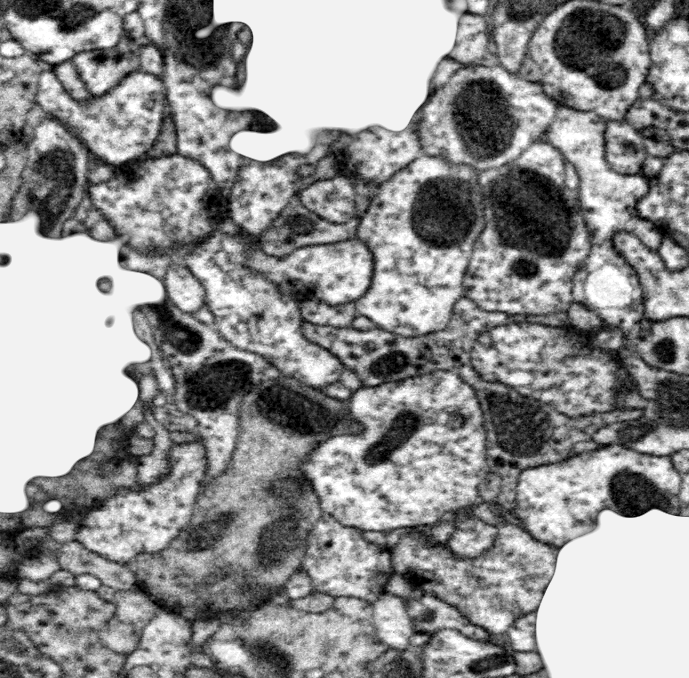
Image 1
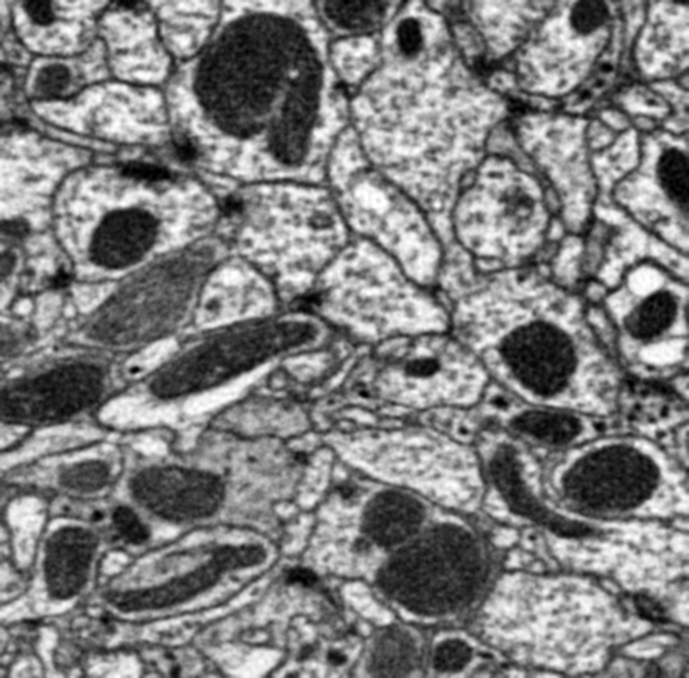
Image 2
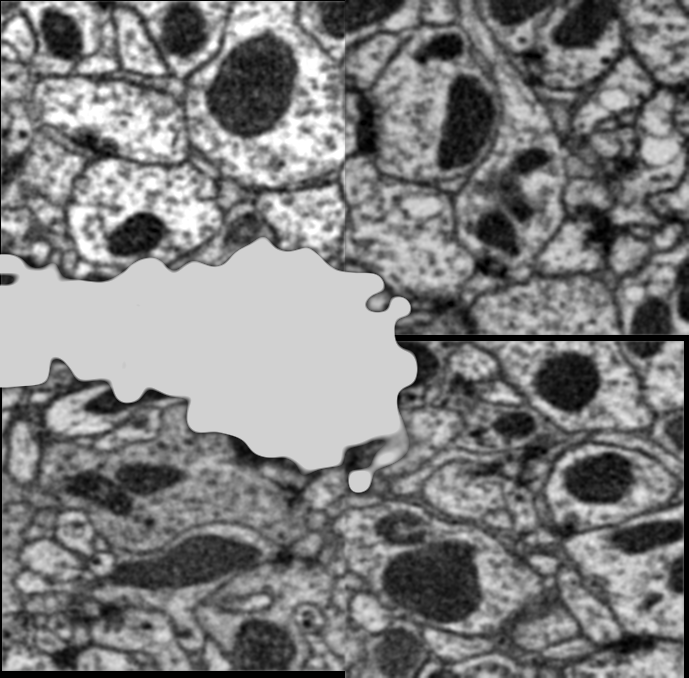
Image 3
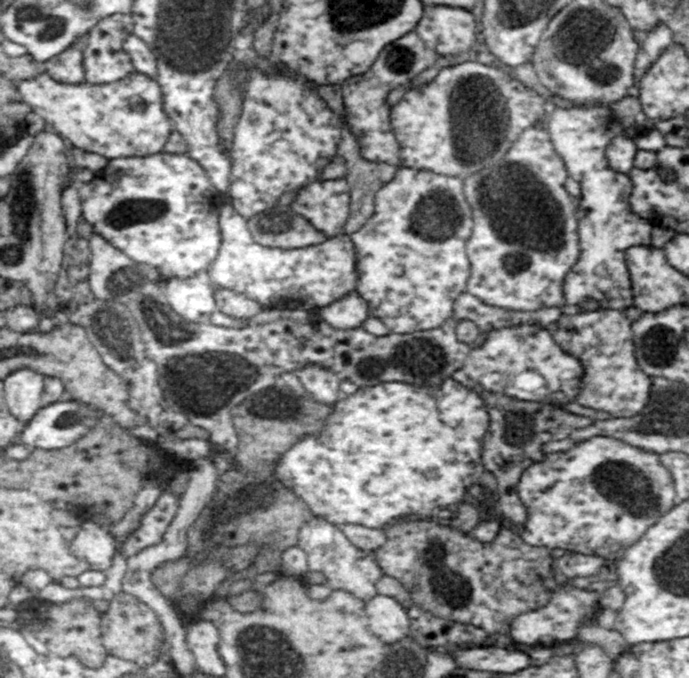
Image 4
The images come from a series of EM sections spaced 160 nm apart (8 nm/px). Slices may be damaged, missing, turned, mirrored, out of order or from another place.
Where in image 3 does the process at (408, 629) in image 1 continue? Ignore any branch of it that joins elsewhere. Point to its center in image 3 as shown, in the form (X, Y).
(364, 609)

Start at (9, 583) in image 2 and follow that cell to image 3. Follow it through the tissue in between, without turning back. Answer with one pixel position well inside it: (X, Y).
(56, 563)

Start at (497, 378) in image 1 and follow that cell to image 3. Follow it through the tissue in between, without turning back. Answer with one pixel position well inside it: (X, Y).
(471, 364)

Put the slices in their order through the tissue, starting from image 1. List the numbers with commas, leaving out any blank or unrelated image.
1, 4, 3, 2

